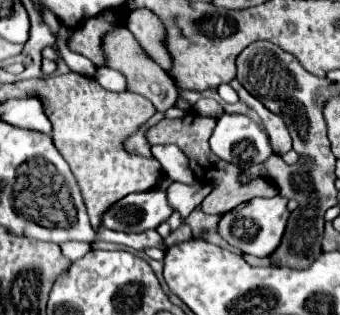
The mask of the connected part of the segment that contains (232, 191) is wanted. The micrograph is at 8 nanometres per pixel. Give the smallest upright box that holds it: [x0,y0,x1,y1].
[147,113,277,213]

